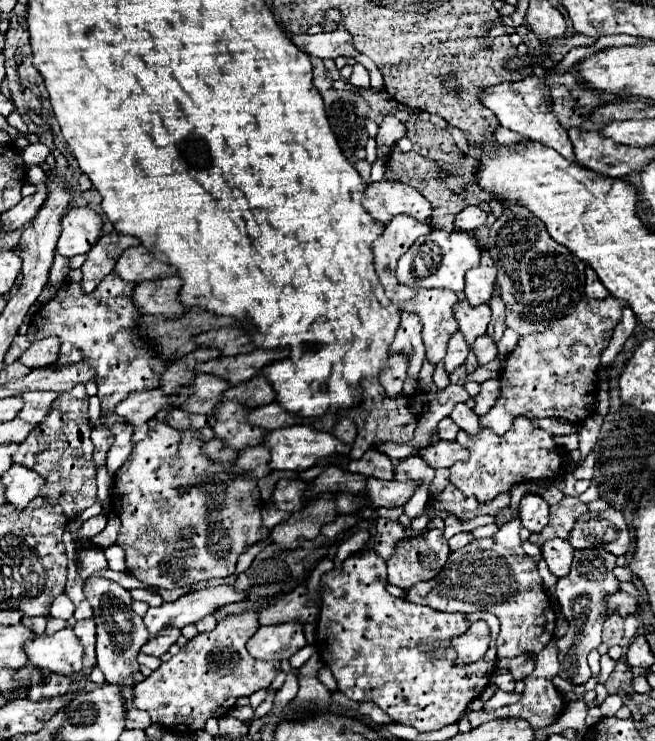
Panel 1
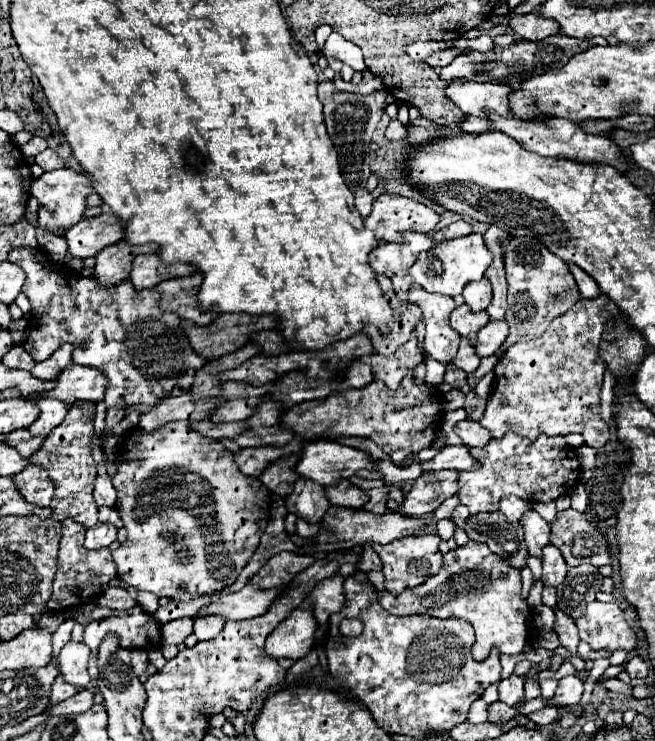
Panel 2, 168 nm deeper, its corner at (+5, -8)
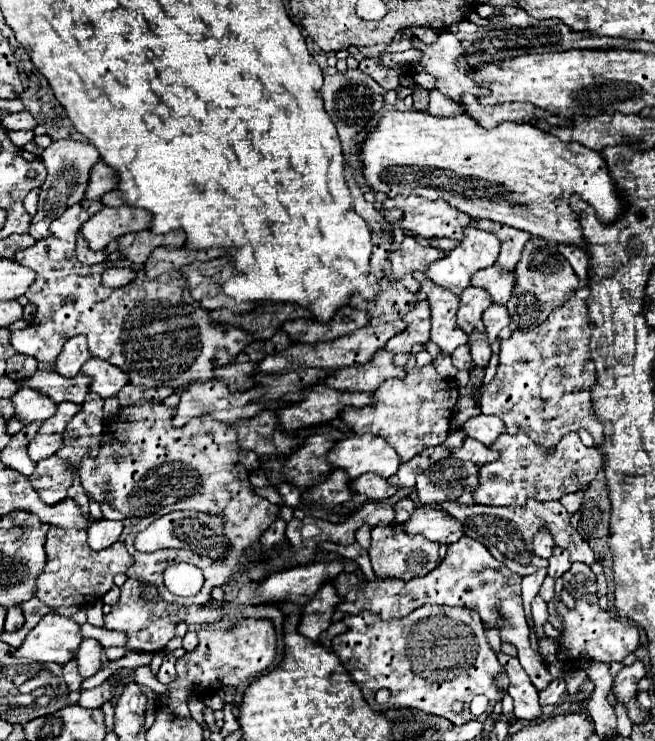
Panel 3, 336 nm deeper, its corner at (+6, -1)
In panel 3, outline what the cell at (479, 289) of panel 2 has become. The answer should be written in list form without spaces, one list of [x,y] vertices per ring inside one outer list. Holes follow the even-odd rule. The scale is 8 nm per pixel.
[[[490,266],[472,276],[472,286],[484,288],[490,294],[492,302],[506,304],[514,288],[514,274],[500,270],[496,266]]]

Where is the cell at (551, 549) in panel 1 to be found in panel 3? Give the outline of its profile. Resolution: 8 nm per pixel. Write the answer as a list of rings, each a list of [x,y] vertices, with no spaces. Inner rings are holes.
[[[554,546],[554,554],[548,558],[548,576],[552,578],[560,578],[568,568],[570,568],[570,556],[568,550]]]

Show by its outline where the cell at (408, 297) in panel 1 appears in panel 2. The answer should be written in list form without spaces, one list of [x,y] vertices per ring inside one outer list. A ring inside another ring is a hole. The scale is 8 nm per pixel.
[[[417,285],[409,289],[409,301],[417,303],[423,311],[423,319],[427,325],[427,335],[423,341],[425,353],[447,365],[457,355],[461,343],[461,337],[449,325],[449,315],[455,309],[455,301],[447,295],[427,293]]]

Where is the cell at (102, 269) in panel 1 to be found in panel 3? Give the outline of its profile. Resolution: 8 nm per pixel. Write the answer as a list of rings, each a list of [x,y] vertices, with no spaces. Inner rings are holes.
[[[148,230],[134,232],[134,234],[124,234],[118,238],[118,252],[134,262],[134,264],[144,264],[148,254],[158,248],[158,246],[184,246],[184,232],[168,232],[168,234],[152,234]]]

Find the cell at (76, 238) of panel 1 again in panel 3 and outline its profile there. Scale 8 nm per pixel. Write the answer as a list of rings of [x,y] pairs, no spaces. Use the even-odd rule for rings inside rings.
[[[118,206],[118,208],[102,208],[98,214],[88,218],[80,234],[88,242],[92,250],[104,250],[108,242],[128,234],[146,230],[150,222],[150,214],[142,208],[132,206]]]

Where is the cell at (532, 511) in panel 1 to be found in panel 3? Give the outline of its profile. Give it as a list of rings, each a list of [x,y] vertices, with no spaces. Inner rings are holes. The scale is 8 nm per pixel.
[[[540,528],[534,536],[534,554],[540,558],[550,558],[552,556],[552,548],[554,548],[554,540],[552,534],[546,528]]]

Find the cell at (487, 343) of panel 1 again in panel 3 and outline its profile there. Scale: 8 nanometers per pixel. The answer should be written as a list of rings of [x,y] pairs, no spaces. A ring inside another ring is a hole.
[[[492,304],[484,316],[484,326],[486,326],[486,336],[488,336],[488,342],[492,344],[496,338],[498,338],[498,332],[510,324],[510,316],[508,316],[508,310],[506,306],[500,306],[500,304]]]

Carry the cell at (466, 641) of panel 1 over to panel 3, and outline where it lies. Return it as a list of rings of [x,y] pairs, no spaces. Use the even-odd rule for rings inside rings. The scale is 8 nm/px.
[[[462,536],[456,544],[448,546],[444,560],[428,576],[404,582],[404,580],[360,580],[354,572],[340,572],[332,584],[336,588],[336,594],[340,596],[340,604],[336,608],[350,614],[370,610],[370,612],[380,612],[384,620],[392,620],[392,618],[404,618],[412,610],[424,604],[464,606],[464,608],[478,610],[482,624],[486,628],[498,628],[502,634],[502,640],[514,642],[514,646],[518,648],[520,664],[524,666],[532,684],[538,690],[542,690],[550,684],[552,678],[546,670],[542,656],[534,652],[528,642],[530,630],[522,612],[520,580],[522,578],[514,574],[508,566],[498,562],[484,544],[480,544],[474,538]]]

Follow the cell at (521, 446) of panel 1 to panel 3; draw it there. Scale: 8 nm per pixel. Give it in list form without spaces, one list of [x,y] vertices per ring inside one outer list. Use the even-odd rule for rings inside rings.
[[[516,432],[512,436],[500,434],[490,448],[500,452],[500,460],[480,466],[480,482],[472,492],[474,502],[486,506],[524,506],[526,498],[560,500],[562,494],[588,486],[604,464],[600,448],[586,448],[574,432],[566,434],[552,452],[544,452],[544,448],[532,442],[524,432]]]

